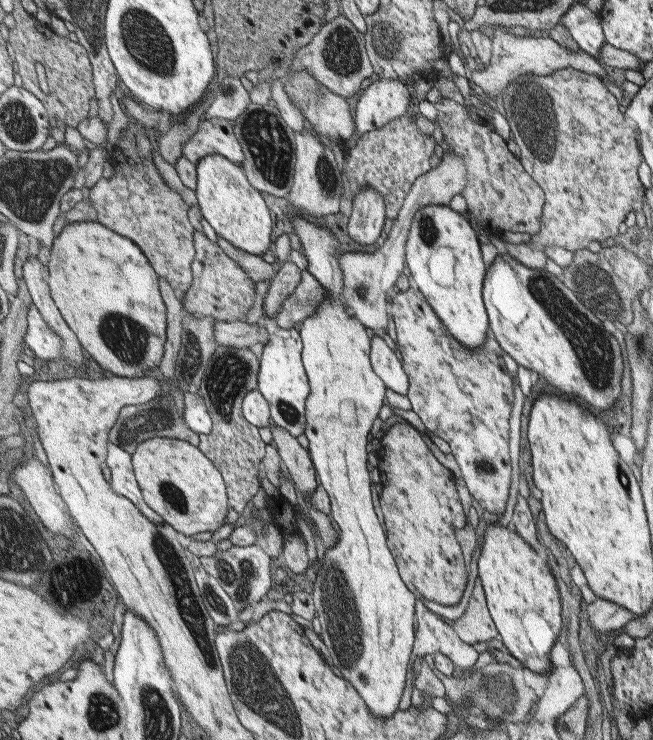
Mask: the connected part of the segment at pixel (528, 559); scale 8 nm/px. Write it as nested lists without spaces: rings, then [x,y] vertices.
[[[487,526],[476,565],[486,607],[502,644],[535,675],[553,672],[551,652],[563,640],[567,624],[561,628],[559,592],[547,558],[541,558],[515,530]]]

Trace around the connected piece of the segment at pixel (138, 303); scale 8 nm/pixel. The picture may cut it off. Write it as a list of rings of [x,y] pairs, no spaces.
[[[83,221],[67,223],[59,240],[55,240],[55,248],[50,254],[49,284],[53,290],[53,300],[63,314],[63,318],[77,332],[78,339],[85,346],[85,350],[89,350],[93,358],[99,360],[97,363],[104,372],[108,375],[133,379],[145,377],[152,369],[159,368],[166,355],[168,314],[166,302],[159,290],[161,279],[143,250],[133,240],[109,230],[99,222]]]

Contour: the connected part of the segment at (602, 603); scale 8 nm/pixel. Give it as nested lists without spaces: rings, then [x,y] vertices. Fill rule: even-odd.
[[[599,598],[585,605],[585,616],[591,628],[600,633],[622,628],[624,624],[637,617],[630,610]]]

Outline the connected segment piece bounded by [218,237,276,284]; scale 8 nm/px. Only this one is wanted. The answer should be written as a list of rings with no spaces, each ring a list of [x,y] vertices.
[[[218,237],[218,244],[227,253],[227,256],[235,259],[235,262],[251,276],[258,284],[262,282],[270,282],[270,279],[276,274],[271,263],[267,262],[263,257],[245,252],[237,246],[233,246],[229,240]]]

